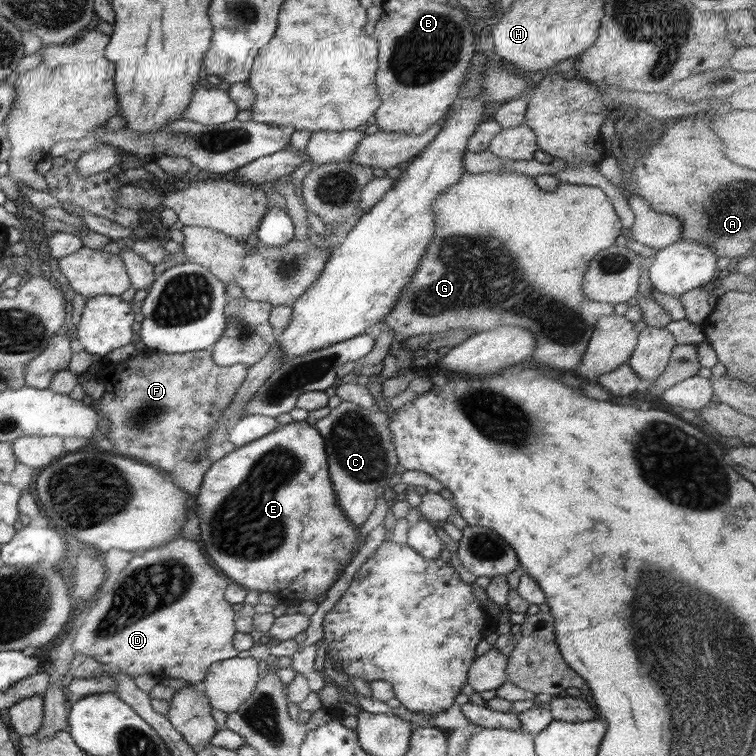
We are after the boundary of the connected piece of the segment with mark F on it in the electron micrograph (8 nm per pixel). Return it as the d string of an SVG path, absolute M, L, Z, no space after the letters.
M145 348L123 362L104 361L99 372L95 372L93 376L103 385L99 410L102 416L109 420L109 428L102 436L113 444L113 450L117 454L143 460L147 465L169 474L177 462L189 459L194 454L194 446L203 440L203 437L208 436L223 410L230 406L232 397L246 374L247 367L242 364L217 366L212 361L210 349L167 354Z

